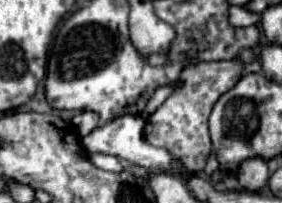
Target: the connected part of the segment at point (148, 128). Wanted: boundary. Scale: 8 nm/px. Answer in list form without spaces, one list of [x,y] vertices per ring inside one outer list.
[[[237,58],[221,60],[221,62],[199,62],[199,64],[187,66],[181,72],[179,82],[177,82],[175,90],[171,92],[171,96],[145,122],[143,138],[151,146],[165,148],[185,168],[185,172],[189,176],[191,174],[197,176],[199,172],[203,172],[207,158],[211,154],[207,118],[211,114],[213,104],[219,100],[219,96],[225,94],[227,90],[231,90],[231,86],[235,86],[235,82],[239,82],[239,78],[243,76],[243,66],[245,64]]]

